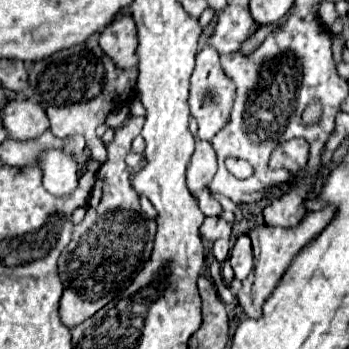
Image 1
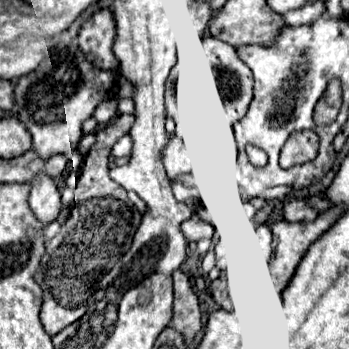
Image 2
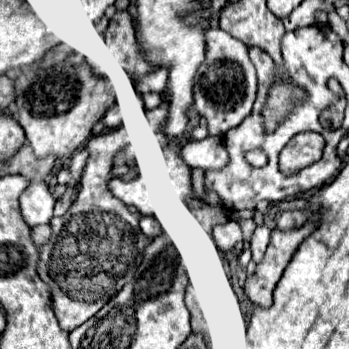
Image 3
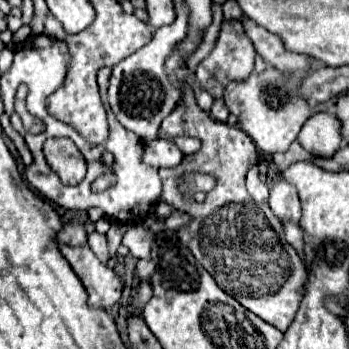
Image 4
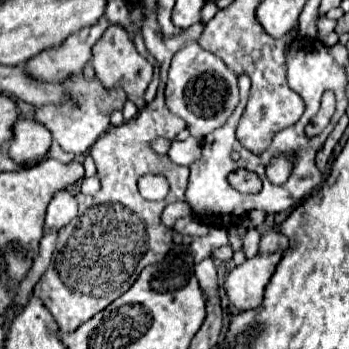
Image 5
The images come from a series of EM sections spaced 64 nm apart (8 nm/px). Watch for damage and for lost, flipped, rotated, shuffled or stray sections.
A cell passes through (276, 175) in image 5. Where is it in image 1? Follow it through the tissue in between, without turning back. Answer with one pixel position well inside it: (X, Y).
(293, 156)

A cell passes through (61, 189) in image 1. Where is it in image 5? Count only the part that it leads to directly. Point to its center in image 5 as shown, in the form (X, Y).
(63, 209)

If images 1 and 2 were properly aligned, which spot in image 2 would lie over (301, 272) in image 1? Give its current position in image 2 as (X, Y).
(323, 263)

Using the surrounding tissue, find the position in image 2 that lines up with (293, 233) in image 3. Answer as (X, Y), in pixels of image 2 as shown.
(301, 233)

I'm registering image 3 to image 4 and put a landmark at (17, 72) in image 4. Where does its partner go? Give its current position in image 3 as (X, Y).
(339, 65)

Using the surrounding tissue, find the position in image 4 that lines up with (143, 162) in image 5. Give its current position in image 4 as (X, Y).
(205, 162)

